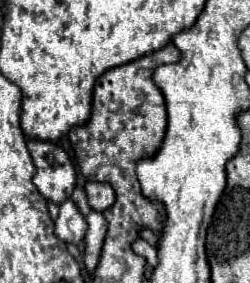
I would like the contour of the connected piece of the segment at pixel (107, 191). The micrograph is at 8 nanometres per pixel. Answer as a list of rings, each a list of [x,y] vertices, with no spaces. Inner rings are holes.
[[[87,183],[85,193],[87,193],[87,199],[89,199],[89,205],[95,211],[105,211],[115,201],[115,191],[109,183]]]

